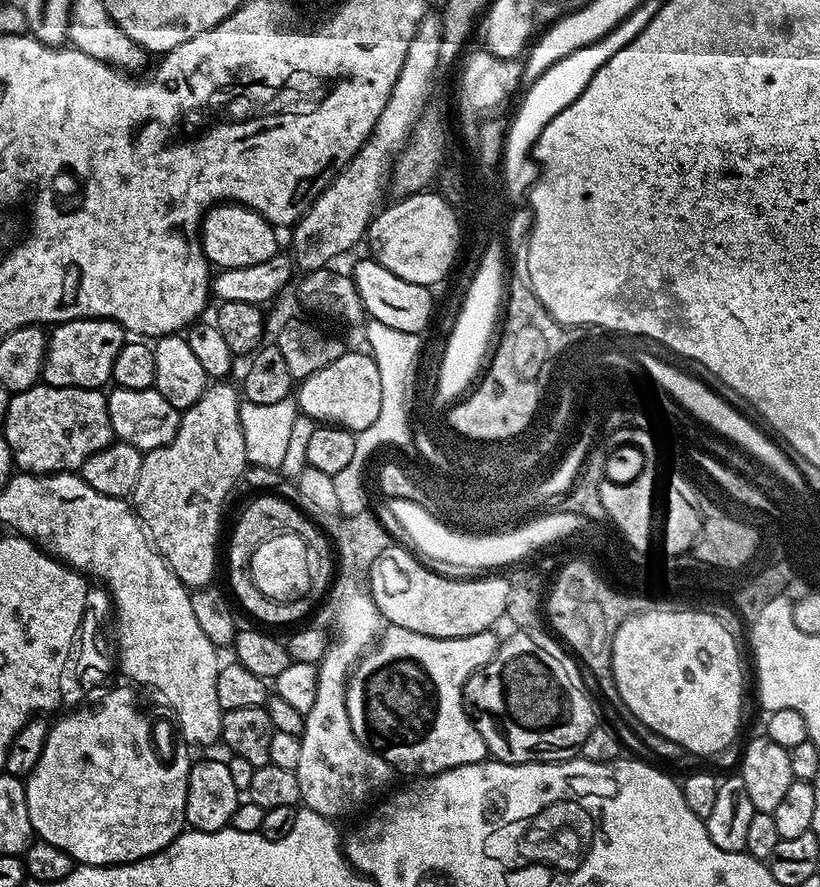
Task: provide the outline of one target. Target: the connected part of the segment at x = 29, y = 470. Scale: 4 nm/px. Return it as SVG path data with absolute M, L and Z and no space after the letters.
M43 382L30 390L12 393L6 418L2 421L2 435L10 442L12 463L21 473L46 476L53 472L79 470L95 452L113 443L112 423L108 421L105 397L91 388L59 388Z

